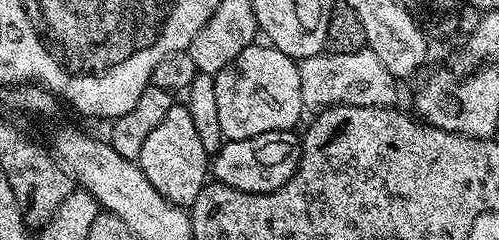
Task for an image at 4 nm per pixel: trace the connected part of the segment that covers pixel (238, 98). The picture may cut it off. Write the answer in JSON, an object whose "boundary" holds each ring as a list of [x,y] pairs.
{"boundary":[[[250,46],[242,49],[233,58],[232,63],[228,63],[217,71],[215,76],[214,90],[218,101],[218,125],[222,125],[225,140],[249,139],[254,137],[254,133],[264,133],[264,129],[286,131],[286,125],[295,128],[299,124],[300,114],[305,114],[306,108],[302,101],[302,81],[297,60],[282,53],[277,47]]]}

